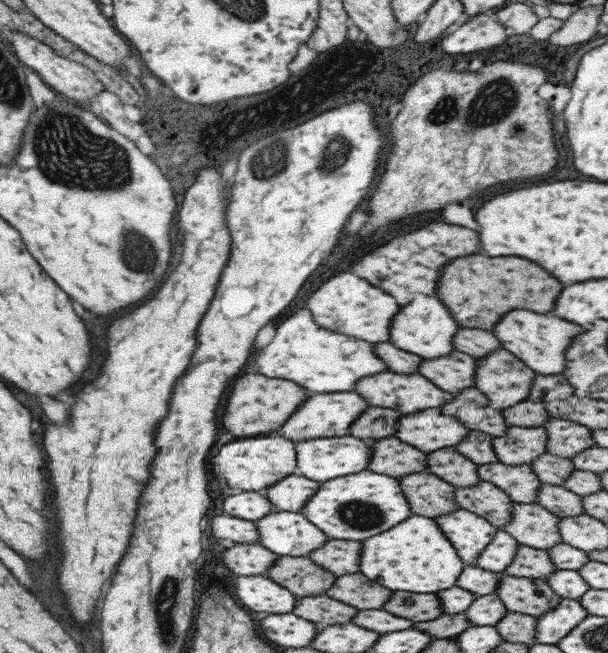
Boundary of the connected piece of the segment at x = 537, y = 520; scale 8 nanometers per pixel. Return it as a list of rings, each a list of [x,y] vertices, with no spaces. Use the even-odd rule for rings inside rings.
[[[512,502],[513,516],[503,528],[519,545],[539,550],[549,550],[561,543],[558,516],[551,514],[537,502],[521,504]]]

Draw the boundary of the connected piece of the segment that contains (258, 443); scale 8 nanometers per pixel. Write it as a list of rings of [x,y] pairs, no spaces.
[[[253,436],[253,438],[241,438],[233,440],[221,448],[215,450],[211,460],[211,472],[215,478],[223,478],[227,486],[239,488],[240,491],[262,492],[267,486],[275,484],[277,480],[295,473],[295,450],[293,442],[285,440],[281,436],[277,438],[265,438],[265,436]]]

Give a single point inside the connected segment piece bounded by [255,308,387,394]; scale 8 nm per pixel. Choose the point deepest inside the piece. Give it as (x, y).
(321, 361)

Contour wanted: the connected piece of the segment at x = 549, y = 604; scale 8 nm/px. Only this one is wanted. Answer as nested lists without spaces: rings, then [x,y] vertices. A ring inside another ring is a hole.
[[[500,572],[500,581],[494,592],[509,612],[519,612],[537,618],[540,614],[555,608],[562,599],[552,592],[545,579],[515,578]]]

